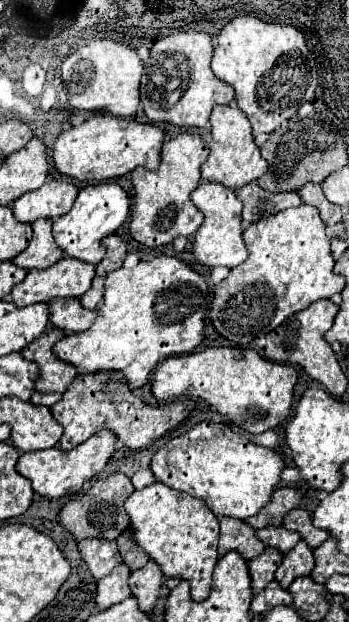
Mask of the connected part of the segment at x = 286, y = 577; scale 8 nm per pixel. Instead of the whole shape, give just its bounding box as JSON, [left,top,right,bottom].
[274,541,314,589]

